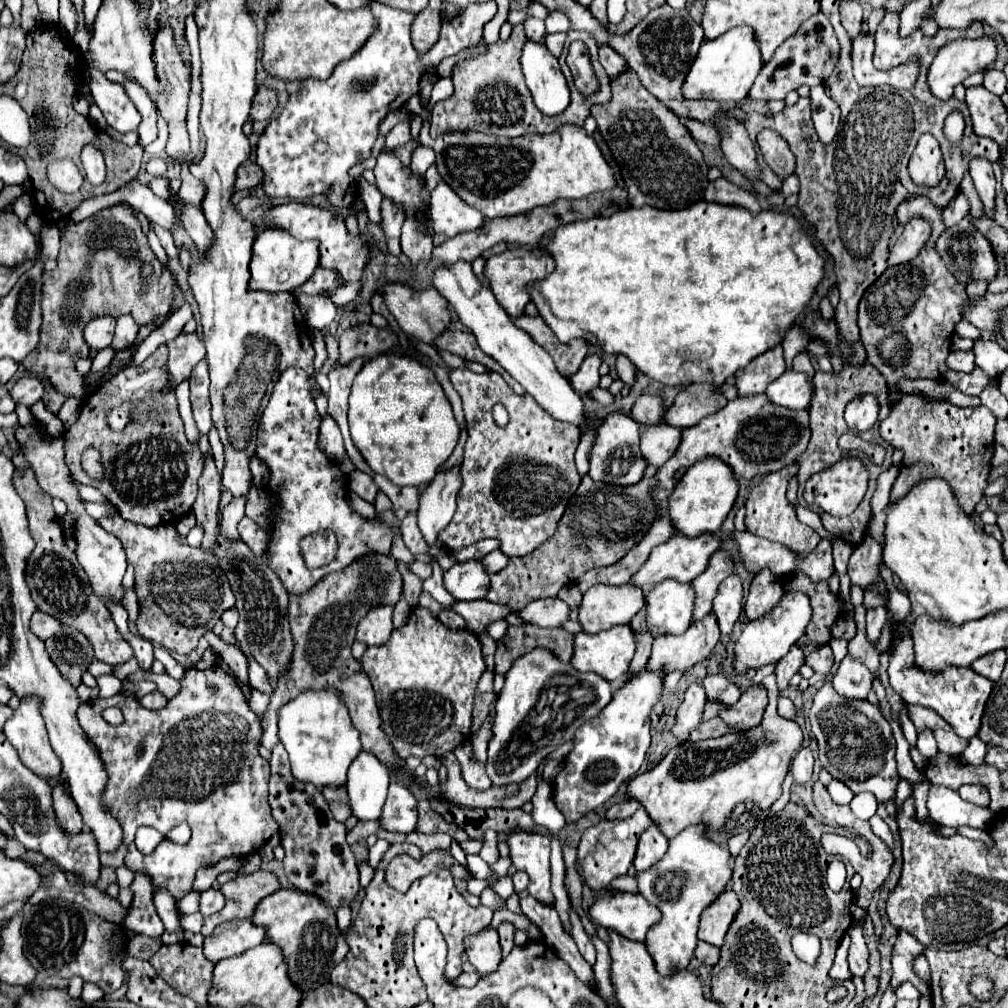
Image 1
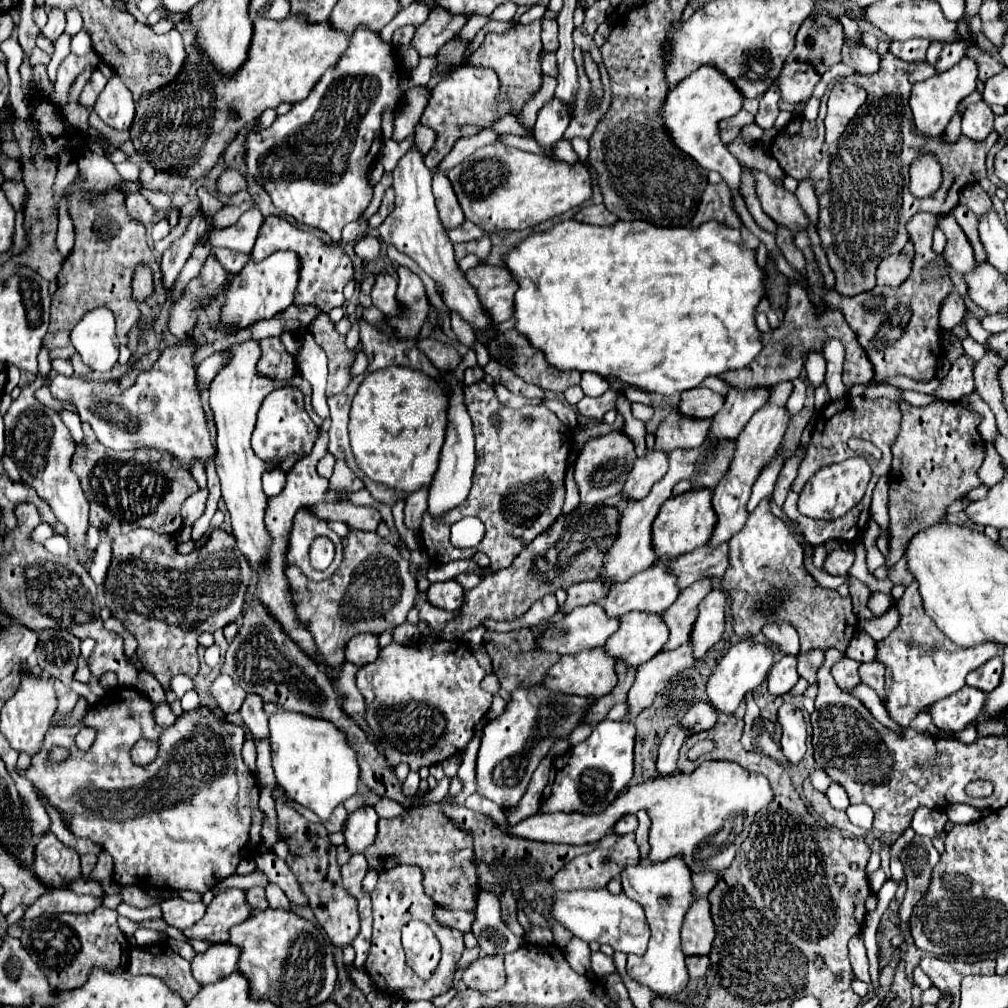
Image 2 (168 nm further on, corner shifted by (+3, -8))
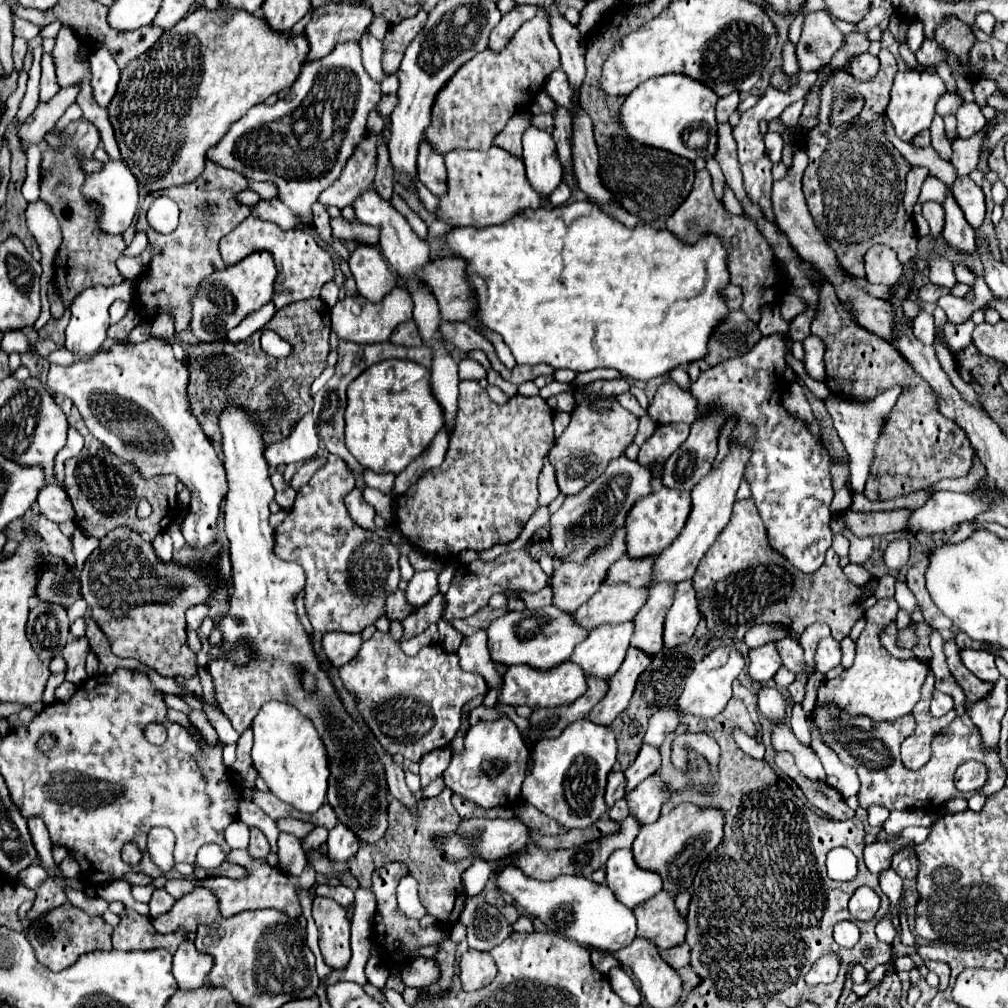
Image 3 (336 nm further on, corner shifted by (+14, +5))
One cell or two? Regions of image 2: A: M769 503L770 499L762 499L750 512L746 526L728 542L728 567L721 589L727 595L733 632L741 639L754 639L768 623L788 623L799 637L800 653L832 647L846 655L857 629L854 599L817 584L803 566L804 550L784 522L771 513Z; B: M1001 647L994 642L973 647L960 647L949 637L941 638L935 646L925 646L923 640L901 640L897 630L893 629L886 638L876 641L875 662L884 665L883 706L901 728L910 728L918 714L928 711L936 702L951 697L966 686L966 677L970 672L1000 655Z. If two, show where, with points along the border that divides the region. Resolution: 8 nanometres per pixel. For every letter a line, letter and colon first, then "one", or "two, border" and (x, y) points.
A: one
B: one

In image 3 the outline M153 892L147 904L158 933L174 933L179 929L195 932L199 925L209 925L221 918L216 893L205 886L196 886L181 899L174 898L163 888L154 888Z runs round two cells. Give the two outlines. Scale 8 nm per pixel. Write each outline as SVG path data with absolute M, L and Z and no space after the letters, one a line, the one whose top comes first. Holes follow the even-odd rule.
M196 886L194 891L177 899L168 913L153 920L156 932L167 934L179 929L195 932L199 925L209 925L221 918L219 900L212 889Z
M154 888L153 892L152 898L147 904L148 907L150 907L149 915L155 918L159 915L164 915L164 913L168 913L168 910L172 909L172 906L176 904L177 899L170 895L169 891L163 888Z

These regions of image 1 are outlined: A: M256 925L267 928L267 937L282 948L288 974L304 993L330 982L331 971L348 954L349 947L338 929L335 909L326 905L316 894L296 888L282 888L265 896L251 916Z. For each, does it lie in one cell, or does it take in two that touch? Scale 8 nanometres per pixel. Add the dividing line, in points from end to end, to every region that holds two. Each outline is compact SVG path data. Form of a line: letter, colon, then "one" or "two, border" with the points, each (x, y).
A: one

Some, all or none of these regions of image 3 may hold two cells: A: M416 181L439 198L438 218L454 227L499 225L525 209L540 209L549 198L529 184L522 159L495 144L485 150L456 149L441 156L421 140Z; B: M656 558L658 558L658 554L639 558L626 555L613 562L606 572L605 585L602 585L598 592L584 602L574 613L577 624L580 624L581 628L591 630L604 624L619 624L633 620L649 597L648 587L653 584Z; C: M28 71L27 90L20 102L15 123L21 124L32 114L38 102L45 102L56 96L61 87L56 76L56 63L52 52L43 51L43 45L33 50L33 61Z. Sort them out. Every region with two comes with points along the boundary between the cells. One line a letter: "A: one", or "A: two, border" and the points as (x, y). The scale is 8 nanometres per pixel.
A: two, border (443, 156), (447, 190), (439, 198)
B: two, border (605, 584), (622, 582), (631, 584), (634, 587), (645, 585), (647, 587)
C: two, border (45, 52), (41, 55), (40, 59), (39, 101)

